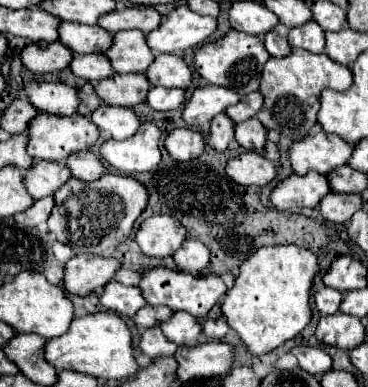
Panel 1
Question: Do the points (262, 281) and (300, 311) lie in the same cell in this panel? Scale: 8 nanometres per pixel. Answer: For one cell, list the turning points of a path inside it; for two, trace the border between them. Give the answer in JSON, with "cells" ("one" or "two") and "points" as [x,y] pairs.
{"cells":"one","points":[[281,296]]}

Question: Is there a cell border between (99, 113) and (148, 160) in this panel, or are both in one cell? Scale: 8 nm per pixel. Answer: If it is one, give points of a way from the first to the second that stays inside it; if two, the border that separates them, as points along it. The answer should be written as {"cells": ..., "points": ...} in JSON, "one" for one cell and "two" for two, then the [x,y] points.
{"cells":"two","points":[[108,137],[114,140],[130,138],[140,127],[141,121]]}

